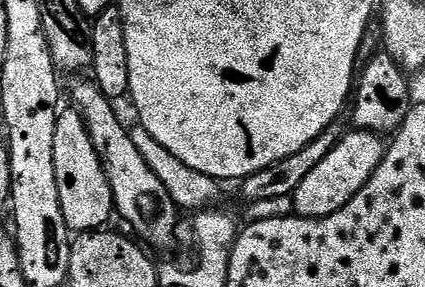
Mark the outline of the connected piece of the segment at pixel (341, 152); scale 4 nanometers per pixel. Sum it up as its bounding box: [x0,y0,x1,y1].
[293,129,387,218]

